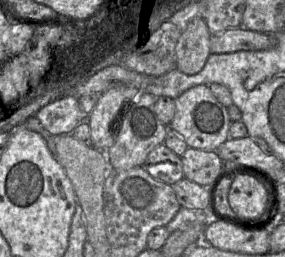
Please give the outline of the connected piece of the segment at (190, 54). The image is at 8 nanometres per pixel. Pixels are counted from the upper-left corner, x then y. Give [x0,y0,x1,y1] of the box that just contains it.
[176,18,211,75]

